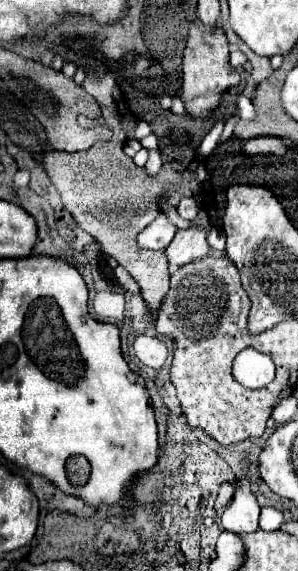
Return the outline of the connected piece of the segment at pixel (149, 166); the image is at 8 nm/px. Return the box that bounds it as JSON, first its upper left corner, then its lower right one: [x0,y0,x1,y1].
[145,150,161,174]

